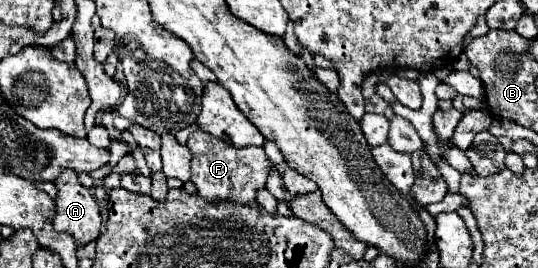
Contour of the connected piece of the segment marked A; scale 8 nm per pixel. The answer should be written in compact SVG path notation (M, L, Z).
M63 170L55 178L55 214L51 216L57 232L71 232L77 244L97 240L101 214L95 196L85 188L73 170Z

